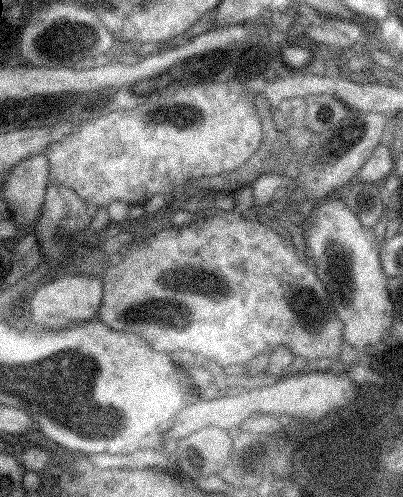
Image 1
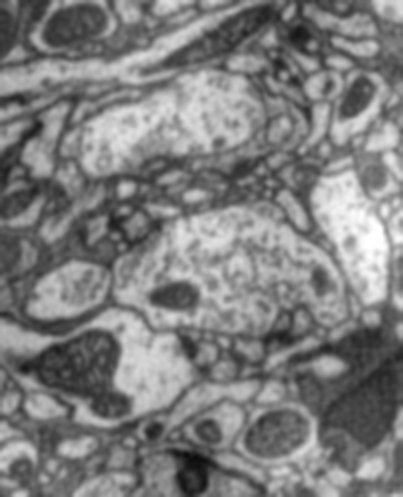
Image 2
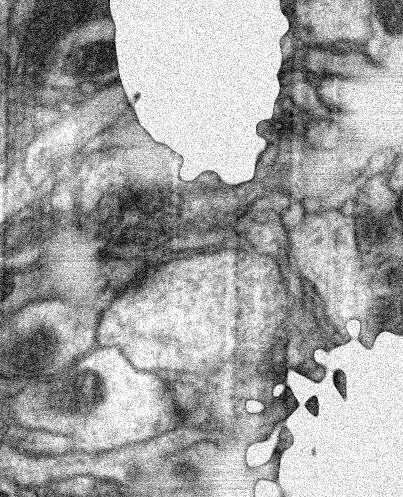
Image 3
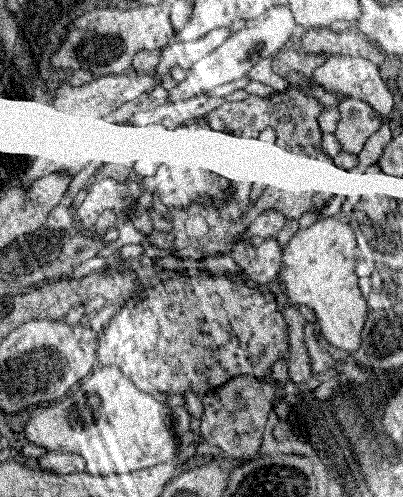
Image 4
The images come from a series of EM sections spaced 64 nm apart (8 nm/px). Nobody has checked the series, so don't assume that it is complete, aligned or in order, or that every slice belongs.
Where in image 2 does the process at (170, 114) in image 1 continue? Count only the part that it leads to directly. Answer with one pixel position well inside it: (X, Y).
(205, 111)

